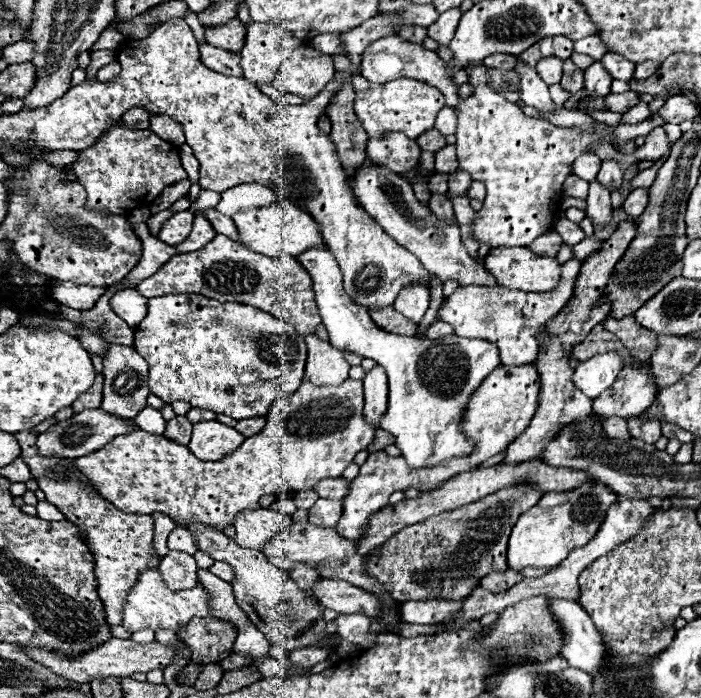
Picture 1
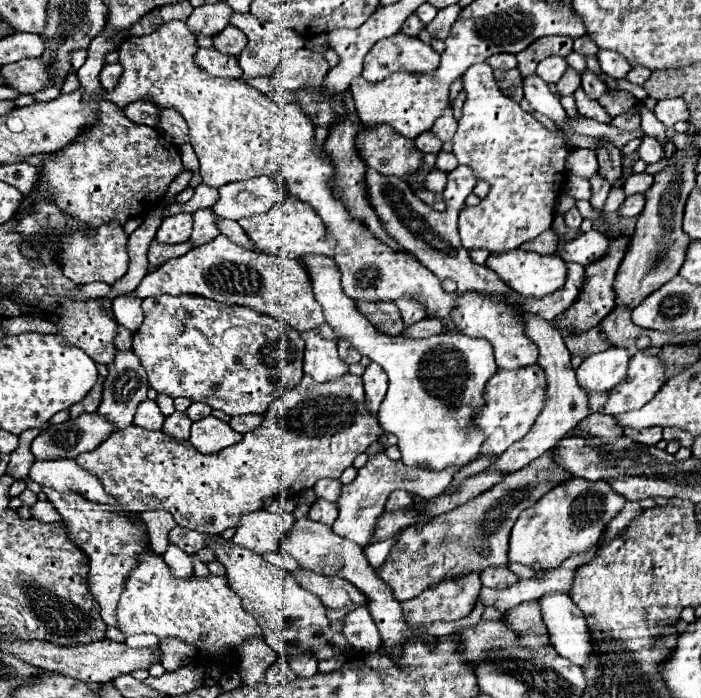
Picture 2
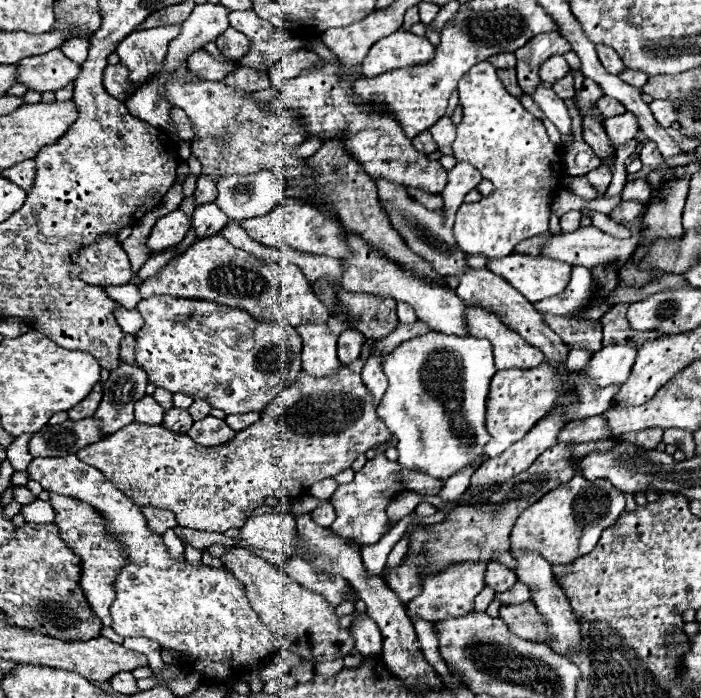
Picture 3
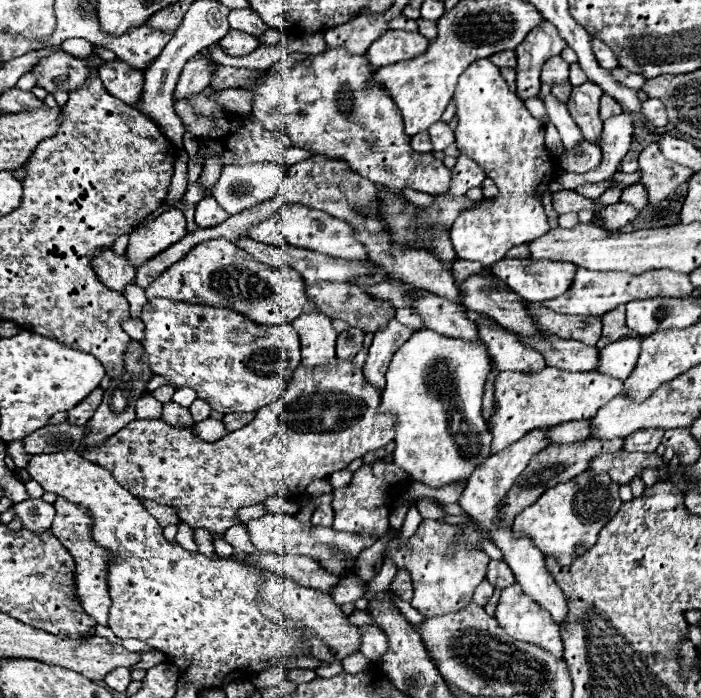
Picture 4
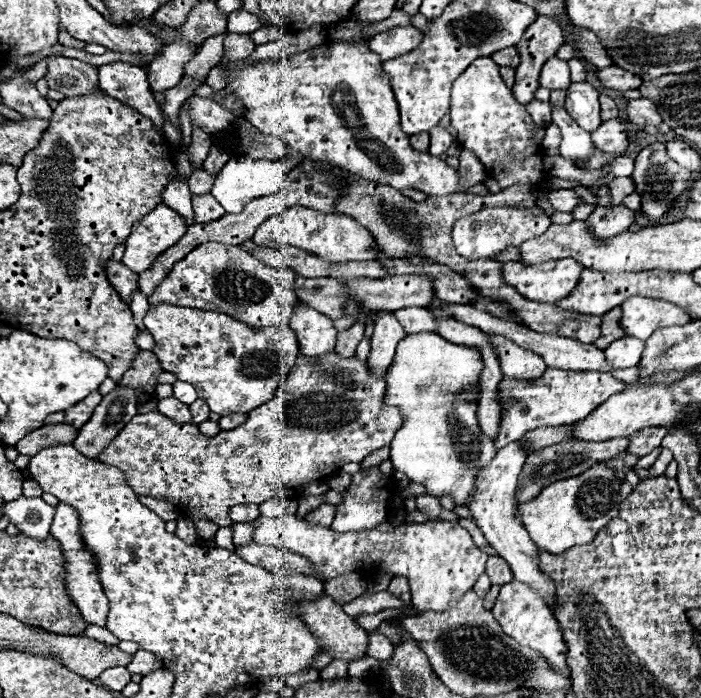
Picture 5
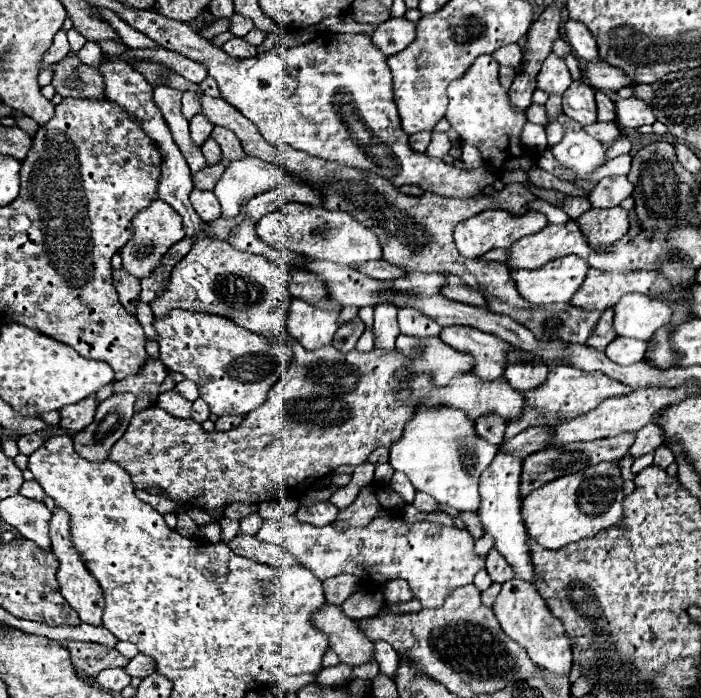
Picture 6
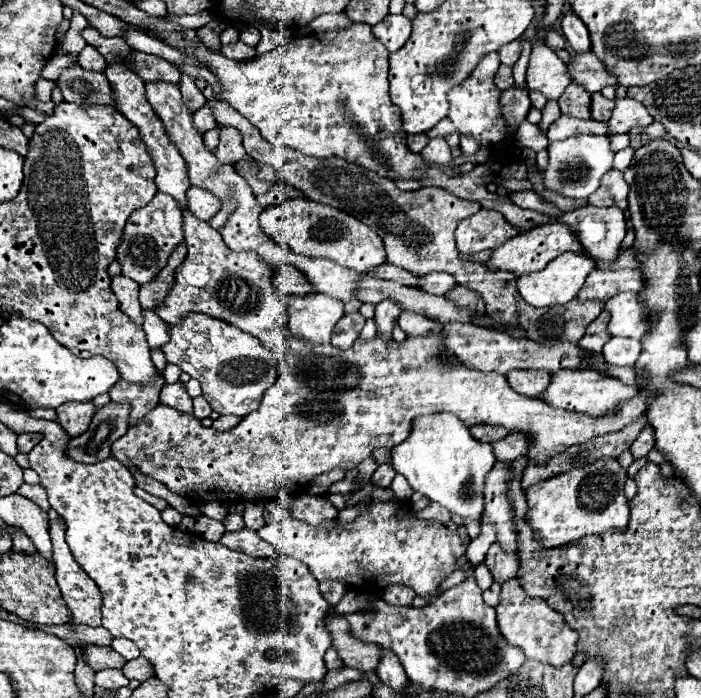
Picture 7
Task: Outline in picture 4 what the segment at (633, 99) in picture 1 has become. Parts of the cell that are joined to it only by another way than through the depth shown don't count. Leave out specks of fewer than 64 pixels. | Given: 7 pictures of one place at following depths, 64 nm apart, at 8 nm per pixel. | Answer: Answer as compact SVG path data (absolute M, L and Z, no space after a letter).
M606 94L600 98L600 118L602 118L602 120L608 120L608 118L618 116L618 114L622 114L622 112L624 112L622 106L620 106L614 98L608 98Z

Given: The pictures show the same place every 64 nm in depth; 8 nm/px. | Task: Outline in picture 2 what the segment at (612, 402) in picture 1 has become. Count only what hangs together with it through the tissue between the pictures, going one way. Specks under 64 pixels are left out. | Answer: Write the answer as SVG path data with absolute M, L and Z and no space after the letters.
M638 352L628 364L624 382L608 392L608 402L604 402L604 410L600 412L614 416L628 410L638 410L656 396L660 386L664 386L664 366L658 358L658 352Z

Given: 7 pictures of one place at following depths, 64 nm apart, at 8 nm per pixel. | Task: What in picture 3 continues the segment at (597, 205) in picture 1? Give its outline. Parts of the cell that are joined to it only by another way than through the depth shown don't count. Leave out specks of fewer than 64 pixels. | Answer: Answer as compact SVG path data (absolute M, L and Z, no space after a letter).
M600 166L600 168L592 170L590 174L586 174L586 178L588 178L590 183L594 186L594 188L596 188L596 192L598 192L597 198L602 198L602 196L606 194L606 188L610 186L612 174L610 174L610 170L608 170L606 166Z

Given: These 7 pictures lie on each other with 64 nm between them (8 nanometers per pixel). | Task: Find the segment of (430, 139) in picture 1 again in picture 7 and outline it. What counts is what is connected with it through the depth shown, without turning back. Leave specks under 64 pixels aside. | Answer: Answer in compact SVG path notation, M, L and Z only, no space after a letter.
M412 134L412 136L408 136L408 148L412 152L422 152L428 142L430 142L430 138L426 134Z

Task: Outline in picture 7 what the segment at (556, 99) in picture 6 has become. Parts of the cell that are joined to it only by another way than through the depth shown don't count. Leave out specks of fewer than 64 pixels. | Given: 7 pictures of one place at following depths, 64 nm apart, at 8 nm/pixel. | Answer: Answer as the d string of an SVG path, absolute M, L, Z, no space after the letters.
M552 100L552 102L546 102L546 106L542 108L542 122L540 122L540 130L542 132L546 132L548 130L548 126L552 124L552 122L556 122L556 118L560 118L562 116L562 112L560 112L560 106L558 106L558 102L556 100Z

